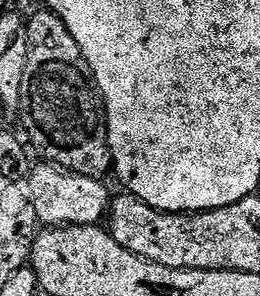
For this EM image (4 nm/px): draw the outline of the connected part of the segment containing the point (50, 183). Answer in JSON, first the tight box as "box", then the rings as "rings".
{"box":[28,161,112,226],"rings":[[[40,161],[36,165],[32,171],[29,170],[28,181],[36,220],[41,226],[95,225],[107,216],[112,203],[112,195],[109,195],[103,180],[78,175],[52,162]]]}

